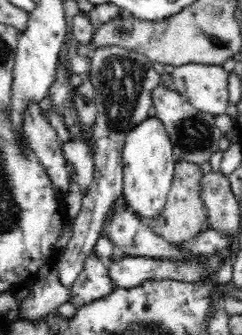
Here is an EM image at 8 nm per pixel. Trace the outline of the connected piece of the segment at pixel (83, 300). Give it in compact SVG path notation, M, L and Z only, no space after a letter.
M95 250L85 260L83 271L69 288L69 302L76 307L91 303L115 289L107 274L107 262L95 256Z

